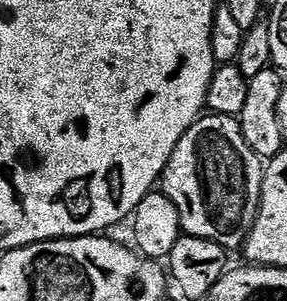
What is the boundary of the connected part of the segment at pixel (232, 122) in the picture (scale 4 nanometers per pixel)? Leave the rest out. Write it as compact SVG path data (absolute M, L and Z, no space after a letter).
M204 114L186 130L186 134L182 134L182 142L178 142L164 171L162 191L174 206L178 206L180 227L187 235L210 238L210 242L218 242L223 248L240 250L258 218L265 167L265 161L254 154L246 138L242 138L242 126L237 117Z

